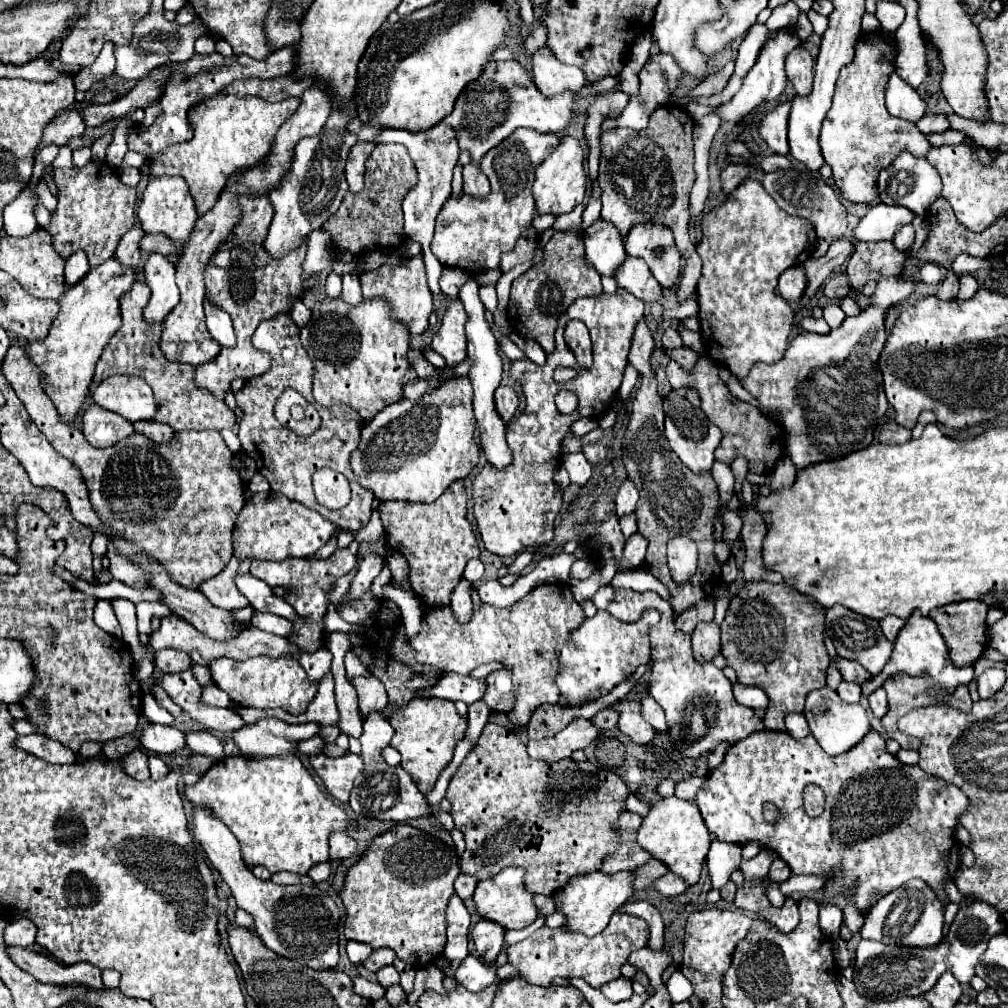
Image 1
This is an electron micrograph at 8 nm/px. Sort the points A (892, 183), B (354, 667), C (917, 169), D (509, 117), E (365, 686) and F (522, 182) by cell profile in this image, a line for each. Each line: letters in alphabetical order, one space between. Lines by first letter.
A C
B
D
E
F

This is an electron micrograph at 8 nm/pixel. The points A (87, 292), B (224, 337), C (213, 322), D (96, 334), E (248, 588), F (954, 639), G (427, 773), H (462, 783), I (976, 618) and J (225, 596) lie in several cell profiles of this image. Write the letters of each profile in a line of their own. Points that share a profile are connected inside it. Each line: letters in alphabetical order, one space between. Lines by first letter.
A D
B C
E
F I
G
H
J

